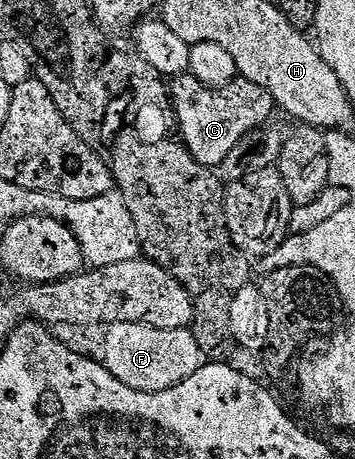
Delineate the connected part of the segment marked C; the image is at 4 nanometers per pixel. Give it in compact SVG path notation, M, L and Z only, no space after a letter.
M189 72L174 79L171 95L175 109L181 111L177 121L187 128L187 138L189 138L191 146L193 148L197 146L197 150L201 150L201 152L197 152L197 156L201 160L217 162L223 158L223 152L231 150L241 136L253 133L268 123L266 120L273 108L275 109L275 101L270 93L259 86L241 80L234 85L235 92L223 94L219 98L214 93L203 94L203 92L199 92L197 106L195 106L195 92L197 92L195 84L197 81L198 78Z

